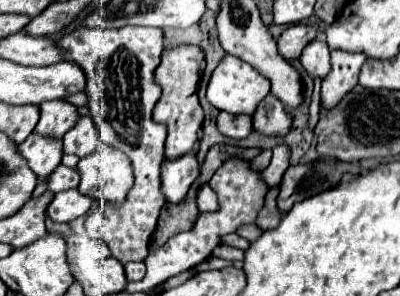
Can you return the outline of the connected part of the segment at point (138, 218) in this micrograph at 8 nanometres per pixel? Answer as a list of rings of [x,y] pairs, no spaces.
[[[125,26],[119,30],[113,28],[77,28],[71,34],[65,34],[59,42],[57,48],[65,50],[65,58],[79,64],[79,68],[85,72],[87,84],[85,84],[85,96],[87,96],[87,108],[93,116],[99,140],[115,150],[121,150],[129,156],[133,174],[135,174],[135,184],[127,196],[127,204],[123,208],[107,208],[103,210],[103,218],[93,218],[93,214],[85,220],[87,234],[103,240],[113,258],[117,258],[121,264],[133,262],[133,260],[143,260],[147,256],[149,244],[151,244],[151,234],[157,226],[159,212],[165,204],[165,196],[161,192],[161,162],[165,160],[165,126],[153,122],[151,112],[157,100],[161,98],[161,88],[153,80],[153,72],[159,66],[159,58],[163,52],[163,32],[157,28],[143,28],[143,26]]]

